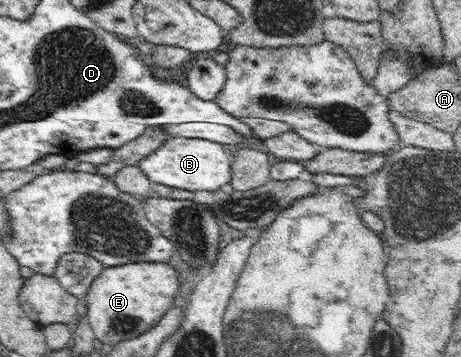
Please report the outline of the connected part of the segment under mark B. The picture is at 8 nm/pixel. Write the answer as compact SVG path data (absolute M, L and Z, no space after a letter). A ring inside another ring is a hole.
M170 137L138 163L148 178L190 192L217 191L232 180L232 153L223 144L199 138Z

